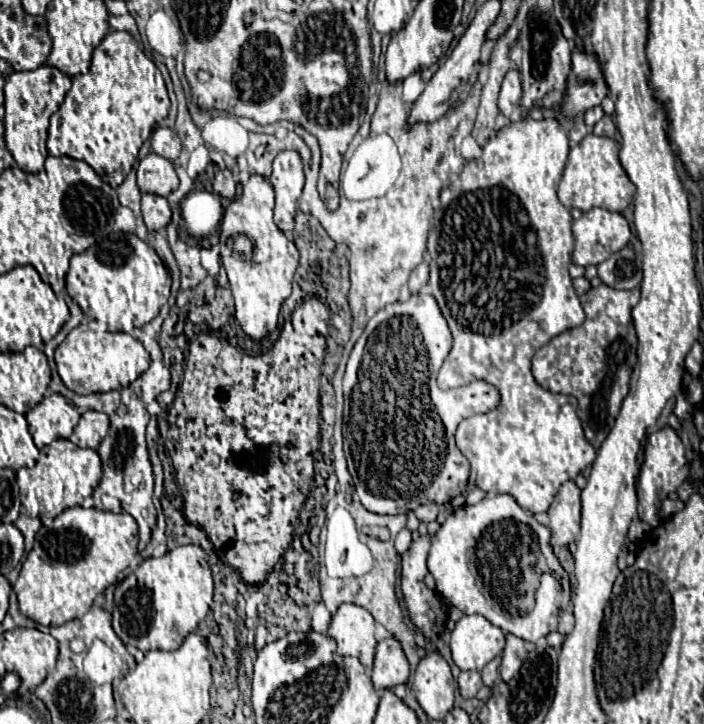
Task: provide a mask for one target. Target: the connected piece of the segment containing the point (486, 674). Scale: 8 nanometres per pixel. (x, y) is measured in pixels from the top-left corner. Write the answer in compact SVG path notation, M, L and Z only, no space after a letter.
M495 657L491 663L487 663L487 665L483 667L481 677L483 677L483 683L485 683L487 687L493 687L495 679L499 677L499 667L501 667L501 657Z

